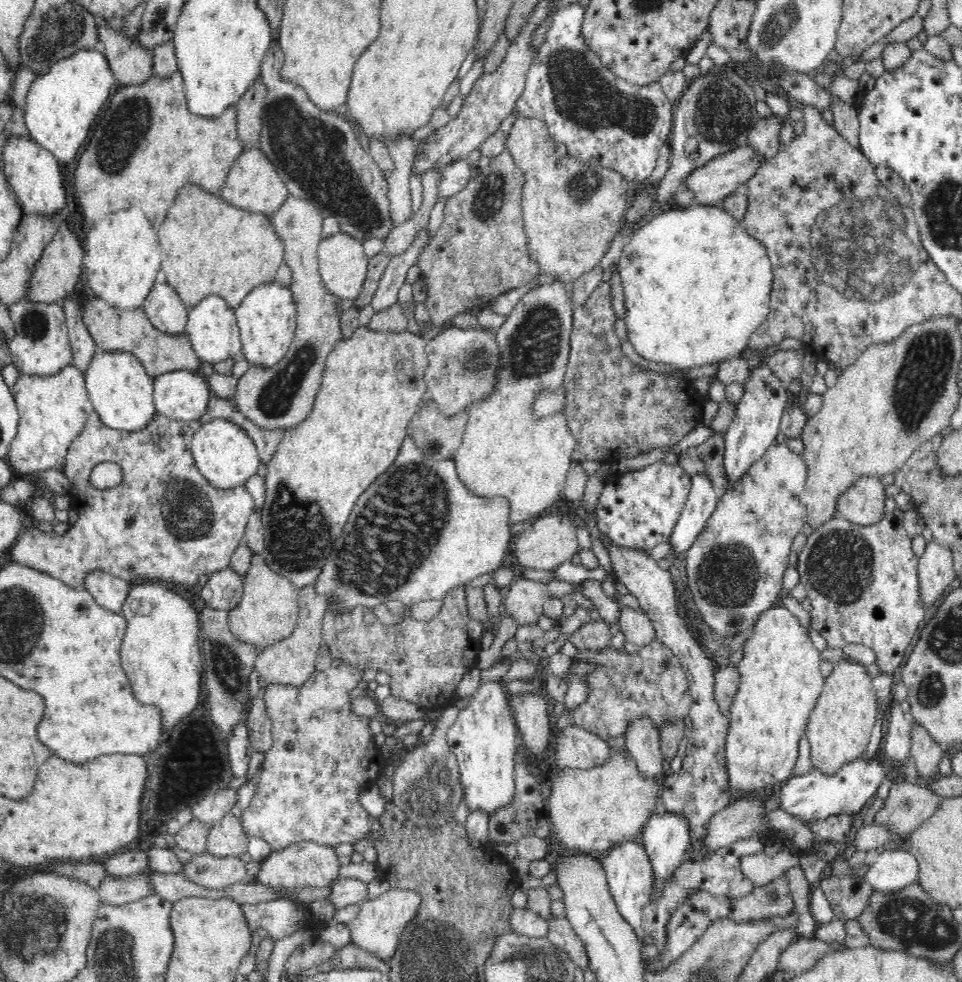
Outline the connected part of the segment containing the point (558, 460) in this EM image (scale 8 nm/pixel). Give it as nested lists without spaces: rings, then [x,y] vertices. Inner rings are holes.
[[[554,281],[550,284],[540,284],[532,288],[529,292],[526,292],[522,298],[518,298],[518,302],[514,304],[512,311],[506,316],[506,320],[500,324],[498,330],[494,330],[494,345],[498,349],[498,358],[496,358],[496,370],[494,370],[494,384],[492,384],[491,392],[483,396],[478,401],[471,401],[465,408],[467,412],[467,422],[465,425],[465,434],[463,435],[463,441],[458,448],[454,460],[458,475],[462,479],[462,482],[476,494],[494,496],[496,494],[503,494],[510,499],[511,511],[510,518],[512,523],[516,525],[524,520],[533,519],[537,517],[542,510],[552,506],[560,498],[560,491],[562,490],[566,478],[566,474],[570,466],[574,463],[573,451],[577,445],[576,437],[570,429],[570,421],[568,421],[568,413],[566,408],[560,408],[558,411],[550,414],[538,413],[538,402],[542,395],[558,395],[563,394],[563,384],[566,371],[569,365],[569,356],[571,355],[571,332],[573,329],[573,308],[574,304],[570,299],[570,294],[566,291],[565,283],[560,281]]]

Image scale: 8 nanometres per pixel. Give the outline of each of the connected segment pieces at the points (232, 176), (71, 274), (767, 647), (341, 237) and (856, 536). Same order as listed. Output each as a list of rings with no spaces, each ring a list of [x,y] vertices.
[[[250,146],[234,161],[220,196],[238,208],[269,216],[286,202],[289,194],[287,184],[278,174],[274,163],[259,146]]]
[[[64,224],[58,229],[56,236],[44,246],[40,258],[30,270],[28,280],[24,282],[21,300],[32,302],[59,302],[64,296],[73,293],[82,272],[84,250],[75,234]]]
[[[781,602],[763,610],[754,619],[751,634],[742,646],[742,659],[737,664],[740,681],[729,708],[729,731],[725,749],[728,774],[739,793],[771,789],[790,776],[798,755],[798,741],[805,732],[810,710],[816,704],[824,684],[820,666],[820,651],[814,647],[807,627]]]
[[[344,230],[332,234],[323,234],[316,248],[316,256],[318,257],[319,273],[330,292],[341,299],[352,299],[360,292],[360,286],[366,278],[368,257],[357,237]]]
[[[897,508],[884,513],[878,522],[858,525],[839,515],[830,516],[814,527],[814,532],[806,538],[806,544],[797,554],[799,582],[810,598],[813,628],[827,640],[827,646],[843,648],[847,644],[864,644],[872,647],[877,655],[876,664],[882,673],[894,674],[904,660],[906,646],[924,618],[922,587],[919,577],[919,558],[912,550],[912,544],[904,528],[903,512]]]

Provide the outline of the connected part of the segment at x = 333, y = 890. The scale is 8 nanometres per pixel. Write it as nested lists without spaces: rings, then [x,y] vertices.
[[[337,876],[326,887],[330,890],[328,902],[331,902],[336,910],[366,901],[365,898],[368,895],[366,883],[348,876]]]

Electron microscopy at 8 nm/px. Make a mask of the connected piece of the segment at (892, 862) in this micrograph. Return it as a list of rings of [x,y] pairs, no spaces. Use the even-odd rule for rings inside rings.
[[[880,850],[878,859],[869,866],[865,878],[874,890],[888,893],[919,882],[919,874],[919,862],[911,850]]]

